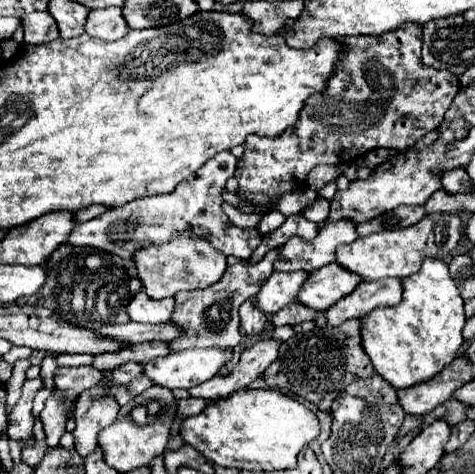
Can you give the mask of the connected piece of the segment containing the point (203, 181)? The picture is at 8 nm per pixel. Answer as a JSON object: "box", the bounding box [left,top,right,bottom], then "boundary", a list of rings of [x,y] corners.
{"box":[70,151,260,261],"boundary":[[[222,151],[220,155],[214,155],[200,167],[196,173],[192,173],[172,195],[154,195],[148,199],[136,199],[132,203],[126,203],[124,207],[108,209],[104,215],[76,225],[70,233],[72,245],[84,245],[84,247],[96,247],[108,253],[124,255],[124,259],[130,259],[134,251],[144,249],[152,243],[166,243],[172,233],[186,231],[192,223],[196,223],[196,233],[210,237],[212,245],[220,249],[224,255],[234,255],[242,261],[248,261],[252,251],[260,245],[260,235],[256,229],[238,229],[228,221],[228,217],[222,211],[222,189],[226,181],[232,177],[236,167],[236,157],[230,151]]]}

